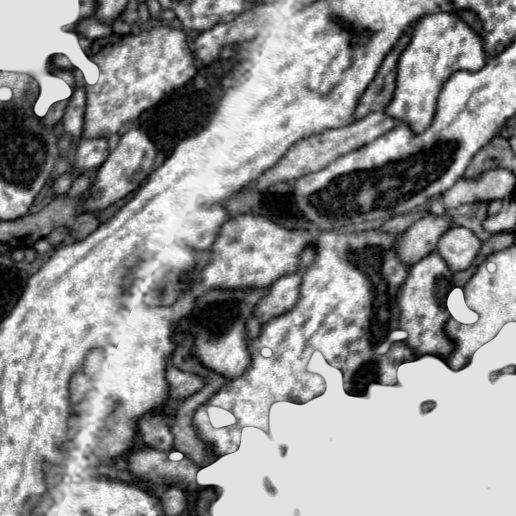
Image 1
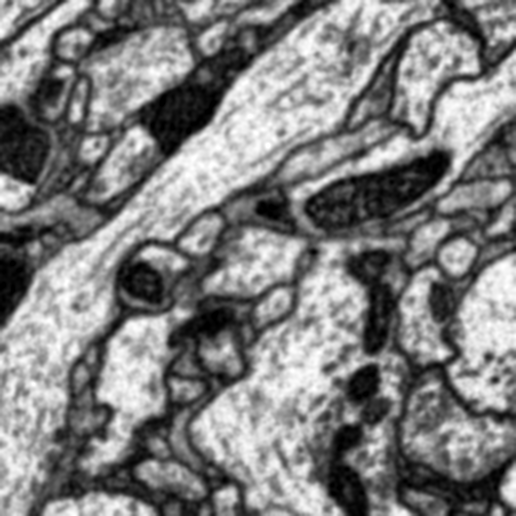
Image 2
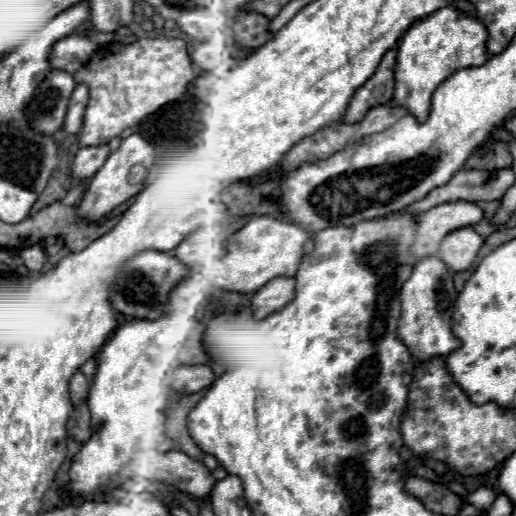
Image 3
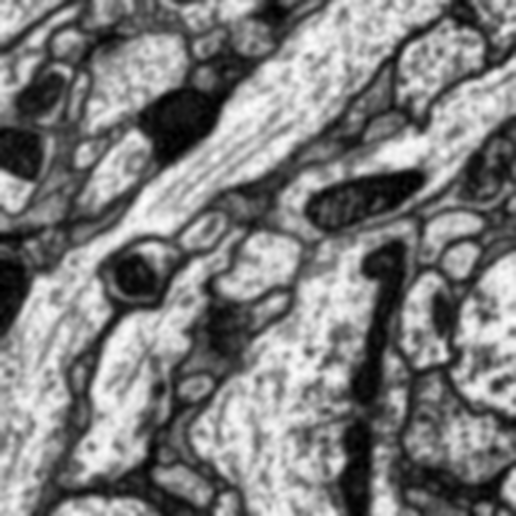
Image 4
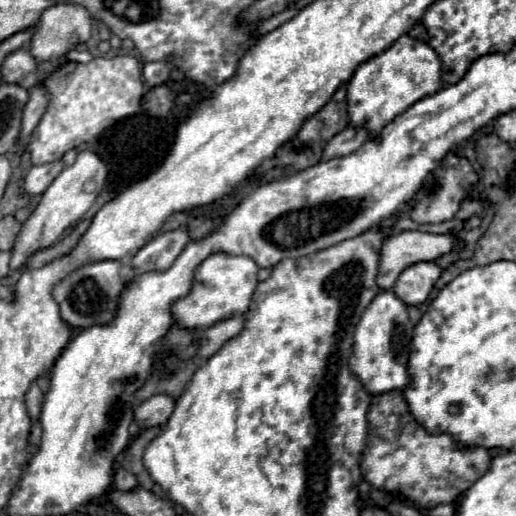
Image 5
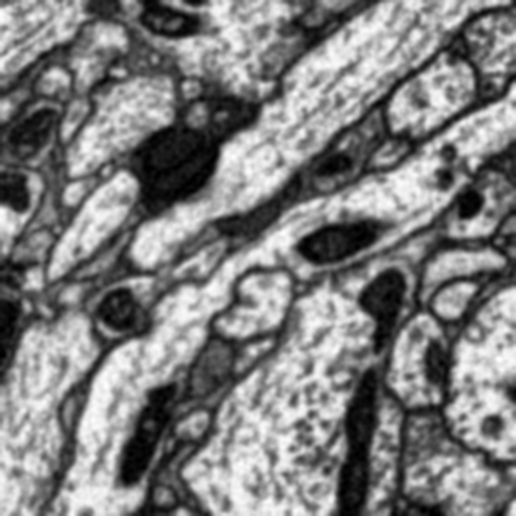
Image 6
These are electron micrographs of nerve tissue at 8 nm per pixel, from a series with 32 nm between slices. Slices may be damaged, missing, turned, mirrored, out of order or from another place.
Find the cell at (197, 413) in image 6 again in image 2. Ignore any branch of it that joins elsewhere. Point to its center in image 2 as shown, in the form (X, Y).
(183, 391)

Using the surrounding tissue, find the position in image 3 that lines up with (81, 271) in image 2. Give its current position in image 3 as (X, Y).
(80, 281)

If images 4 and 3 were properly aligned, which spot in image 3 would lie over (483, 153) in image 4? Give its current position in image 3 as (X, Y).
(484, 143)

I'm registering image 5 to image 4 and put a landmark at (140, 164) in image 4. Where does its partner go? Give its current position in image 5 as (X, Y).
(95, 187)

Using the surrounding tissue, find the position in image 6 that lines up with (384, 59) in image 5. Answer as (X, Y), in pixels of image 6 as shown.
(422, 75)

